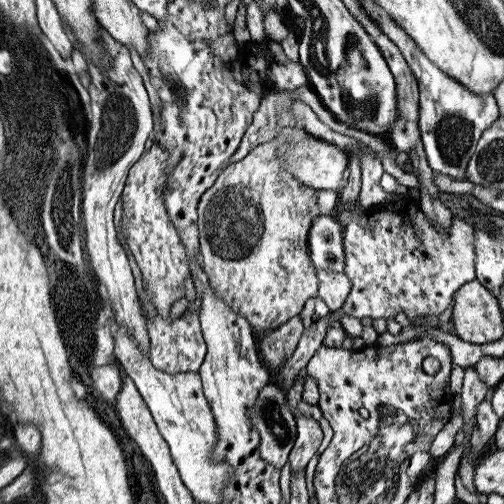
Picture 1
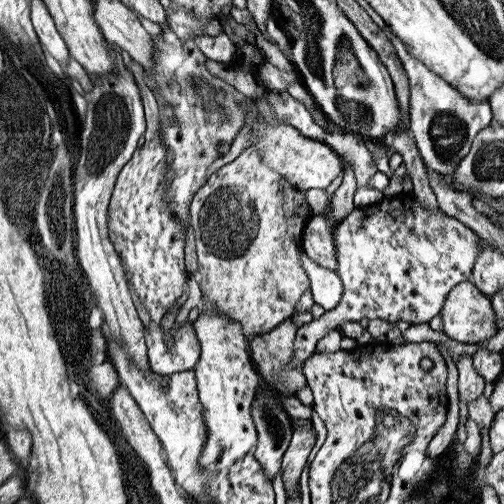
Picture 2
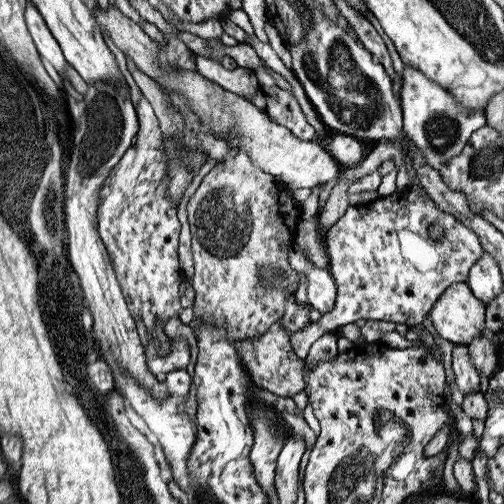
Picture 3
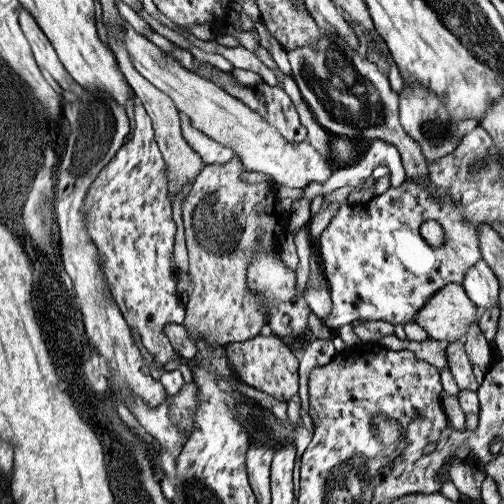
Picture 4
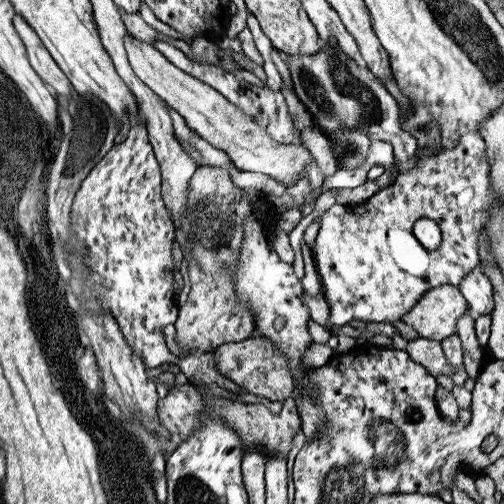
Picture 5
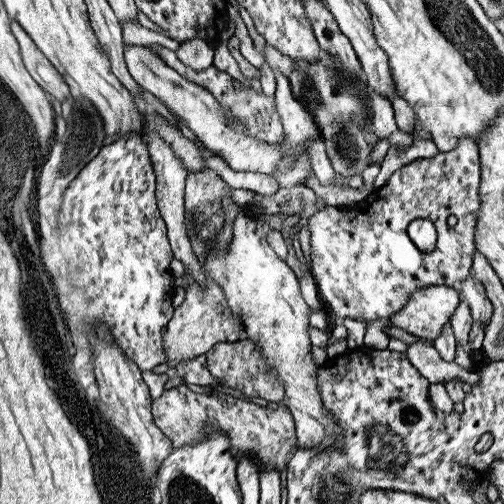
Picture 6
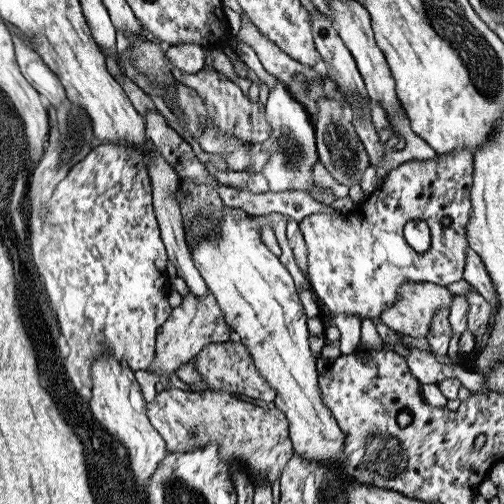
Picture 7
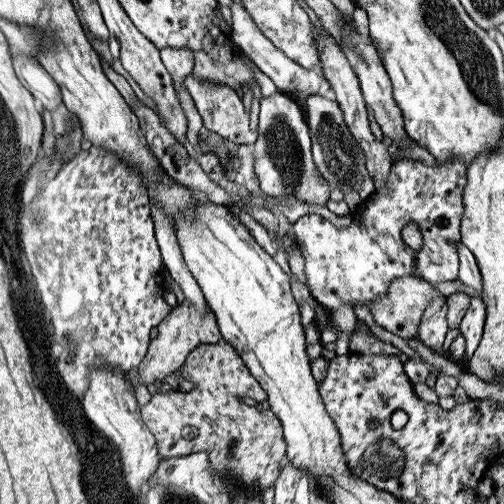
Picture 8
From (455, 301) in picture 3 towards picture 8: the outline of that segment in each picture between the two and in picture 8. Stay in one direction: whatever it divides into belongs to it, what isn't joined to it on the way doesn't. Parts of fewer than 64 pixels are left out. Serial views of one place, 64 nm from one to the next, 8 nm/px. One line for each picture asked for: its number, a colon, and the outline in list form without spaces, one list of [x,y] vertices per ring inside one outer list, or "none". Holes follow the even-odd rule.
4: [[[447,284],[419,312],[415,324],[419,324],[429,338],[437,342],[463,342],[467,340],[469,326],[477,326],[477,308],[475,302],[465,294],[467,290],[461,284]]]
5: [[[445,284],[431,288],[403,322],[419,332],[419,338],[443,342],[449,336],[457,336],[459,318],[469,314],[469,302],[461,294],[459,286]]]
6: [[[453,286],[419,288],[399,312],[389,316],[389,322],[413,338],[433,342],[445,326],[451,326],[459,302],[459,292]]]
7: [[[409,282],[409,284],[403,284],[399,288],[399,300],[391,308],[385,308],[379,318],[395,334],[411,336],[411,338],[427,338],[437,312],[449,310],[453,300],[455,300],[455,294],[451,294],[447,290],[447,286],[437,286],[431,282],[423,282],[423,284]]]
8: [[[403,276],[399,280],[393,280],[391,282],[391,288],[387,290],[387,296],[379,298],[373,306],[371,306],[371,314],[373,314],[373,320],[377,326],[381,326],[383,330],[403,338],[403,340],[411,340],[411,338],[417,338],[419,336],[419,324],[421,324],[421,318],[423,318],[423,312],[427,310],[427,306],[433,302],[433,300],[445,300],[443,294],[439,294],[433,284],[421,280],[421,278],[413,278],[413,276]]]

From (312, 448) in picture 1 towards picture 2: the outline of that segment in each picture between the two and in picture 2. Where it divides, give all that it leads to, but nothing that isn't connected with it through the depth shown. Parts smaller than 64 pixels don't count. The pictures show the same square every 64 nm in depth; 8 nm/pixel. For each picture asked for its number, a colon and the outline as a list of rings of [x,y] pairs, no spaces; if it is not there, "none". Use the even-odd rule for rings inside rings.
2: [[[307,420],[309,428],[303,428],[299,424],[295,424],[295,432],[291,436],[291,442],[289,442],[289,448],[285,450],[283,454],[283,460],[281,460],[281,466],[283,466],[283,486],[285,486],[285,492],[287,492],[287,498],[291,498],[293,490],[295,490],[295,482],[299,478],[299,472],[303,470],[305,462],[307,462],[307,456],[311,452],[311,448],[315,446],[315,440],[317,440],[317,434],[311,426],[311,422]]]

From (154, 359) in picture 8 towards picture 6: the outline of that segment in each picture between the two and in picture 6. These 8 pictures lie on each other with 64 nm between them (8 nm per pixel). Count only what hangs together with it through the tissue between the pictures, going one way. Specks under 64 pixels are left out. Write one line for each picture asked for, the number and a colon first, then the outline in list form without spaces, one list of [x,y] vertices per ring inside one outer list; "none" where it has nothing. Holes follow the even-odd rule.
6: [[[203,168],[203,170],[197,170],[187,176],[183,202],[185,202],[185,220],[183,220],[185,232],[187,232],[187,238],[191,244],[191,252],[195,254],[197,262],[203,266],[207,282],[199,284],[189,270],[185,274],[185,278],[187,278],[185,300],[183,300],[183,304],[179,304],[175,308],[171,320],[167,322],[167,332],[163,334],[163,350],[167,356],[167,364],[173,368],[181,360],[189,360],[189,358],[211,352],[211,348],[215,348],[215,344],[239,342],[241,338],[245,338],[243,318],[239,314],[233,314],[227,308],[225,292],[219,282],[211,280],[205,262],[207,262],[209,252],[217,252],[219,256],[225,256],[229,252],[229,244],[235,238],[235,232],[233,232],[235,216],[249,212],[249,208],[241,208],[231,200],[231,188],[227,188],[227,184],[211,168]]]
7: [[[209,290],[205,296],[197,296],[193,292],[187,292],[183,296],[183,302],[171,310],[169,318],[161,324],[159,334],[157,334],[157,358],[153,364],[147,368],[151,374],[169,374],[181,368],[183,364],[191,362],[207,344],[219,344],[219,342],[229,342],[235,340],[235,334],[231,326],[227,326],[223,310],[219,308],[217,296]]]

